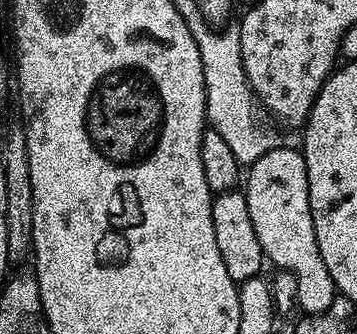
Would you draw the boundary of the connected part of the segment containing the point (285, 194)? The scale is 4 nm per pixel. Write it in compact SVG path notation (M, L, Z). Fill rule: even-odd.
M286 144L265 152L257 161L250 163L245 174L245 193L249 204L249 216L253 220L253 232L261 240L263 257L280 271L291 274L297 284L295 300L298 309L310 316L325 312L337 297L333 276L325 268L317 248L317 236L313 228L313 216L309 208L309 176L305 160L298 149L290 150Z

